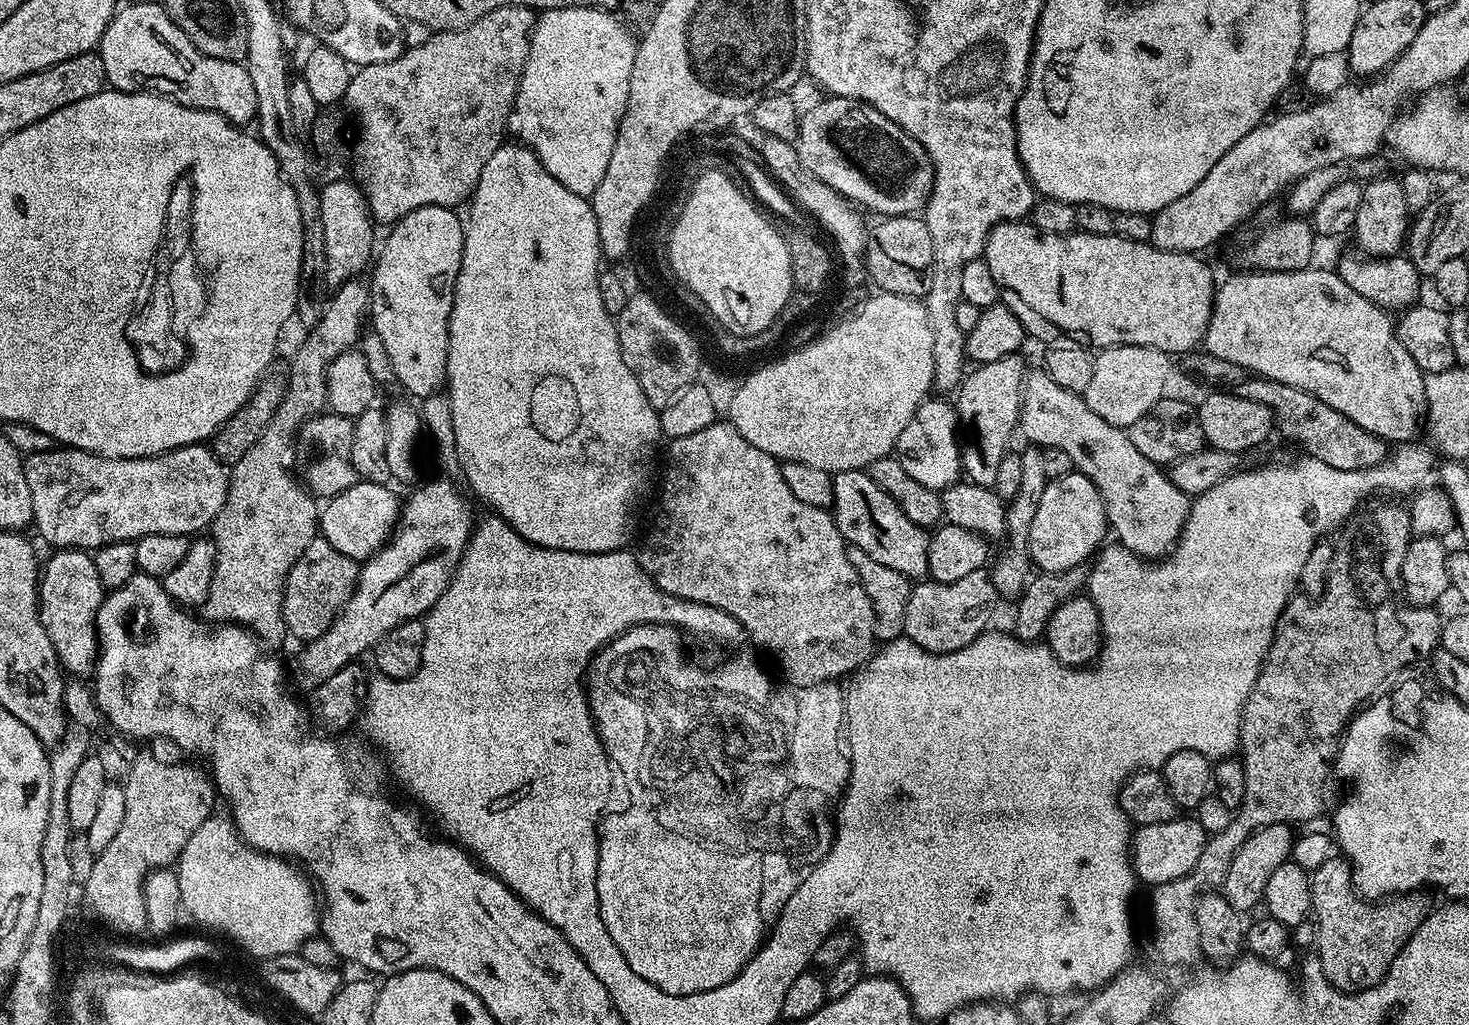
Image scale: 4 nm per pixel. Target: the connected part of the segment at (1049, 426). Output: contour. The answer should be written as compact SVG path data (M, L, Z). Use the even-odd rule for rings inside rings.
M1029 371L1024 378L1024 391L1020 393L1018 428L1021 433L1024 431L1029 445L1039 446L1041 449L1063 450L1070 458L1073 469L1094 482L1108 515L1111 535L1116 535L1113 537L1123 548L1153 562L1172 551L1188 517L1190 497L1178 490L1178 486L1174 486L1169 473L1161 465L1150 462L1150 458L1139 452L1134 442L1130 442L1125 429L1106 422L1106 418L1098 418L1098 414L1090 410L1081 393L1062 390L1062 386L1058 386L1058 382L1054 382L1048 372Z

